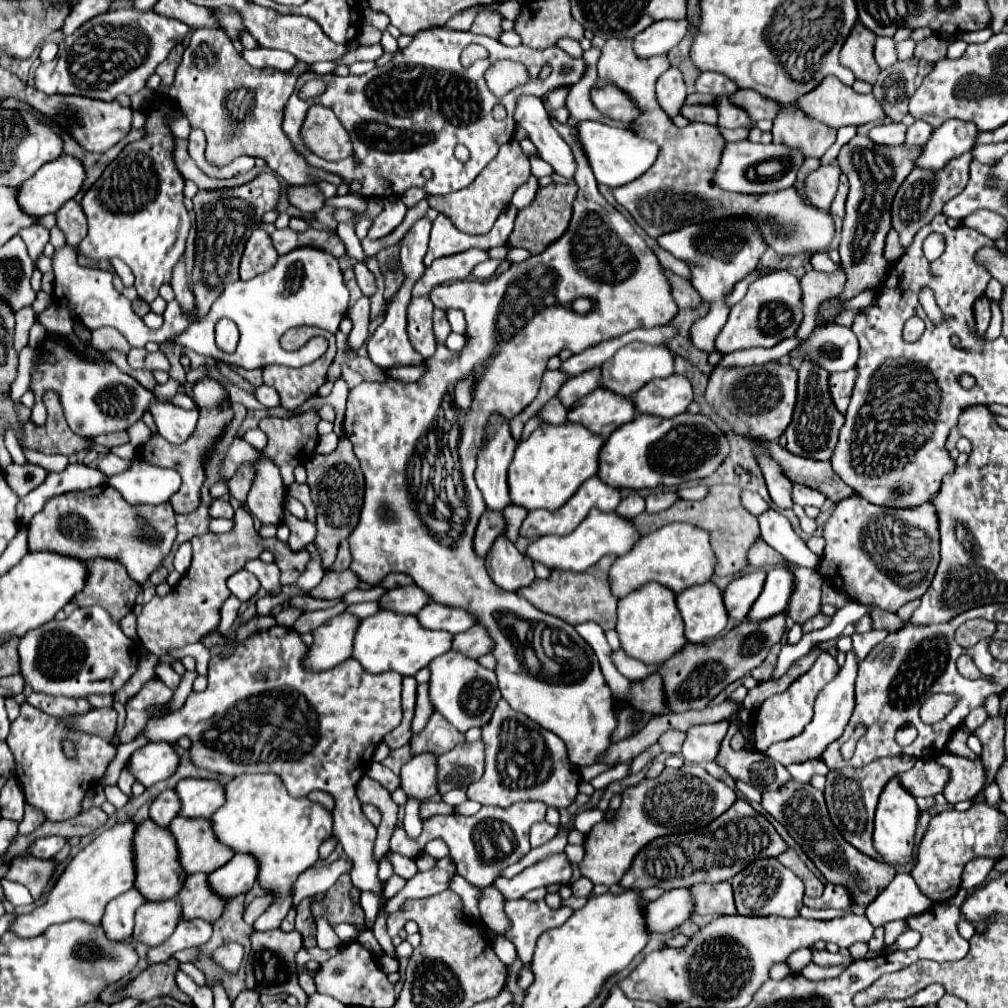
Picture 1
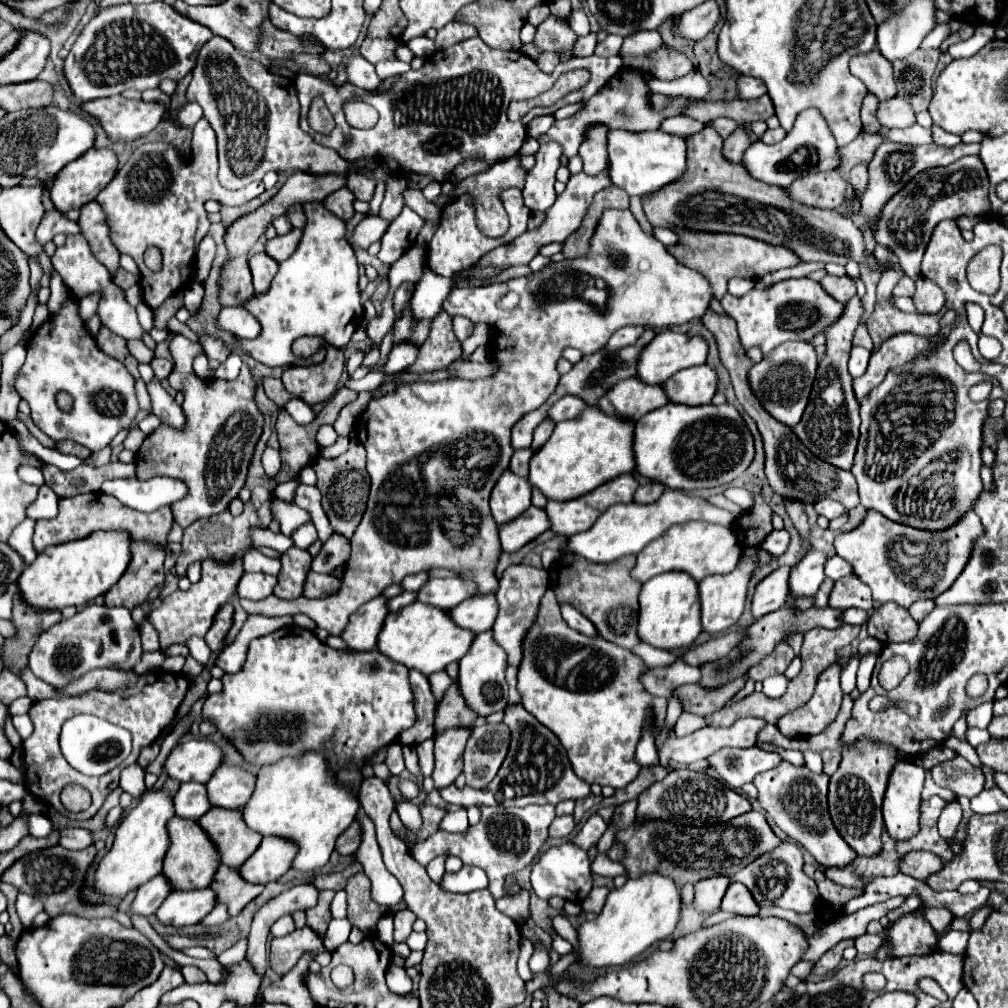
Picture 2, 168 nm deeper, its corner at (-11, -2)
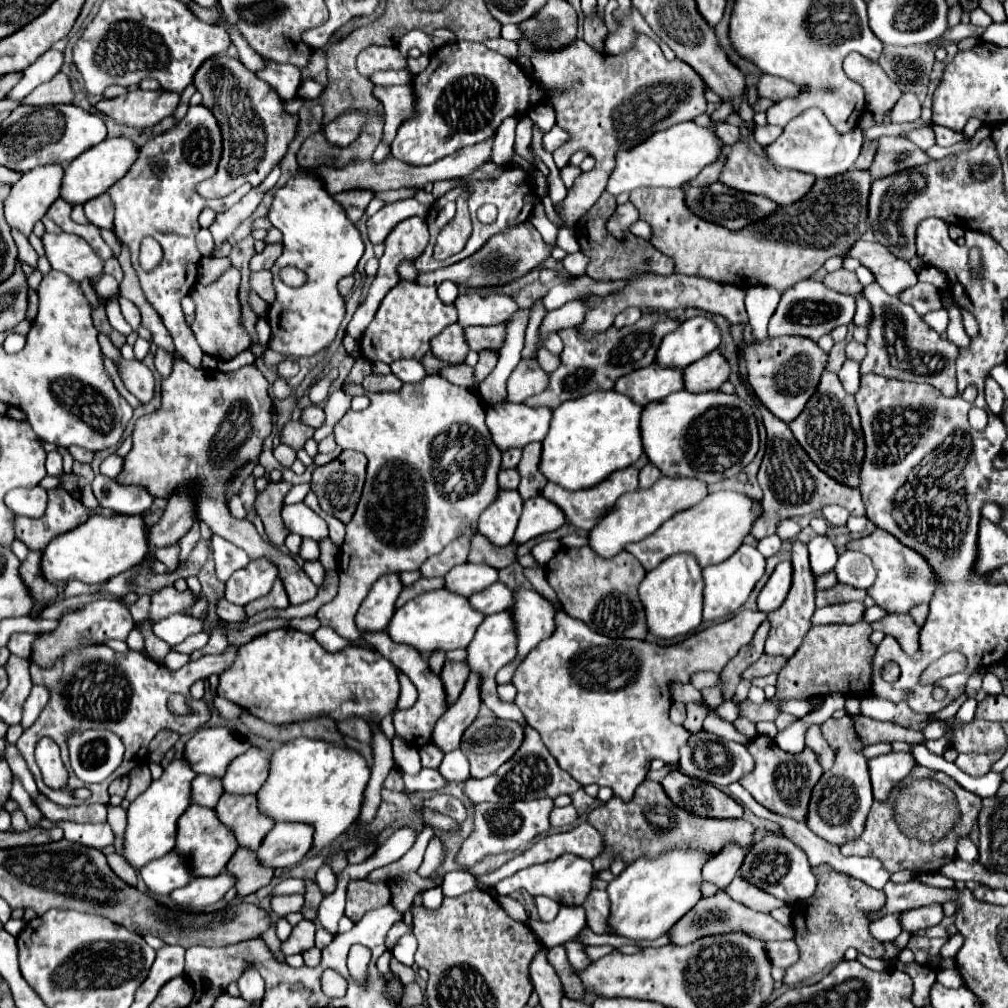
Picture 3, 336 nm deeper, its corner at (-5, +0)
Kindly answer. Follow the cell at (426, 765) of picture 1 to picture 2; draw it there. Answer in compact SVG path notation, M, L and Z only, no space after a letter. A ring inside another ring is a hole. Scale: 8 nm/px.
M454 727L454 729L442 731L440 735L434 737L436 767L434 767L432 779L434 779L436 789L452 785L456 781L456 777L462 773L462 767L464 767L462 753L464 753L470 733L472 733L472 729L468 729L468 727Z

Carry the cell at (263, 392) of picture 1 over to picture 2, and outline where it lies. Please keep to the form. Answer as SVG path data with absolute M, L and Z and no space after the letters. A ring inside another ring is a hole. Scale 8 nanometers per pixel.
M300 399L288 401L284 409L286 409L286 411L294 417L294 421L300 423L300 425L308 425L308 423L312 423L312 421L316 419L316 411L314 411L308 403L304 403L304 401L300 401Z

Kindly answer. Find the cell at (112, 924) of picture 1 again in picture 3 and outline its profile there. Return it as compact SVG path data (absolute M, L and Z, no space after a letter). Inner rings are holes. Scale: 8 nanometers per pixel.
M174 851L144 865L144 869L140 869L140 875L148 887L148 893L154 897L168 895L170 891L190 881L188 861Z

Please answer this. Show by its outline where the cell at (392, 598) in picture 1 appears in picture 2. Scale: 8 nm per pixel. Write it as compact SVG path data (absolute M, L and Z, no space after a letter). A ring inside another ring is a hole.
M460 577L452 579L428 579L428 583L418 591L418 601L432 603L434 607L452 609L464 599L476 595L476 583Z

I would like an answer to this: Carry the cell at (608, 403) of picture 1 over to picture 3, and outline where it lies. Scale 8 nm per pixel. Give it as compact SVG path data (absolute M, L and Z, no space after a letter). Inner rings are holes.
M648 365L626 377L620 377L614 391L630 397L636 405L648 405L652 401L664 399L670 393L682 389L682 371L680 369L662 369L658 365Z

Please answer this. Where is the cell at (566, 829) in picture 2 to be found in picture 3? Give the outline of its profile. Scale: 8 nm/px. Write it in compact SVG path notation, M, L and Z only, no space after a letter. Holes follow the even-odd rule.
M568 805L568 807L562 807L562 809L552 809L552 813L550 813L550 825L552 827L564 827L564 825L570 825L570 823L574 823L578 819L578 815L576 815L576 809L572 807L572 805Z

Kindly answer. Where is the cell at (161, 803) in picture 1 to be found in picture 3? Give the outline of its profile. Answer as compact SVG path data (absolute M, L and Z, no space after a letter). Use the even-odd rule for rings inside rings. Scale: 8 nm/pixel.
M198 775L192 781L192 791L190 791L190 803L192 805L202 805L202 807L214 807L222 795L222 783L218 777L208 777L208 775Z

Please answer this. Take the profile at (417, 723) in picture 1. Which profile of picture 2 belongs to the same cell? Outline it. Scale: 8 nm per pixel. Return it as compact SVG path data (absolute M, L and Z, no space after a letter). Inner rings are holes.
M438 671L438 673L434 673L434 675L428 677L428 679L430 679L430 685L432 685L432 691L434 691L436 699L440 701L442 695L444 695L444 691L452 685L452 679L448 677L446 671Z

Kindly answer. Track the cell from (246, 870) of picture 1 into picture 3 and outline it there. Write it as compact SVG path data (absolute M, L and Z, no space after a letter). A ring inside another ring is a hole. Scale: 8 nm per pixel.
M276 823L258 847L258 863L272 869L294 867L312 847L312 827L298 823Z

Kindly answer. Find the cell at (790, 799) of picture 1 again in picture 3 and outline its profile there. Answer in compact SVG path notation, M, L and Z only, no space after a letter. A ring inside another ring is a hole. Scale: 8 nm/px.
M758 735L754 741L750 741L746 745L746 749L752 753L756 767L752 773L748 773L740 779L744 789L748 793L752 793L752 797L758 803L762 803L766 809L770 809L772 813L782 813L786 817L794 817L794 821L806 823L810 795L822 775L822 767L818 765L816 755L808 747L798 755L784 753L772 739L762 737L762 735Z

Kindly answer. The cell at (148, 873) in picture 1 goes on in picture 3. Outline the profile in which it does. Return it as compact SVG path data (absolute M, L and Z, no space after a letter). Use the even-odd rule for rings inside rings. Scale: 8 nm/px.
M190 805L178 819L178 835L176 835L174 851L186 855L192 877L216 877L218 873L222 873L224 865L228 863L228 859L232 857L236 847L238 845L236 845L232 831L218 821L214 809Z

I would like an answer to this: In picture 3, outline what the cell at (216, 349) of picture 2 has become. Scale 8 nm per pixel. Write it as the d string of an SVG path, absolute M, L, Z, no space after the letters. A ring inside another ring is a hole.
M230 267L212 285L208 285L208 287L194 285L194 289L190 291L190 297L196 303L196 319L192 323L194 337L204 353L208 353L220 361L228 361L228 359L236 357L236 353L250 347L250 337L244 331L244 327L240 325L240 305L238 305L238 297L236 297L238 285L240 285L240 271Z

